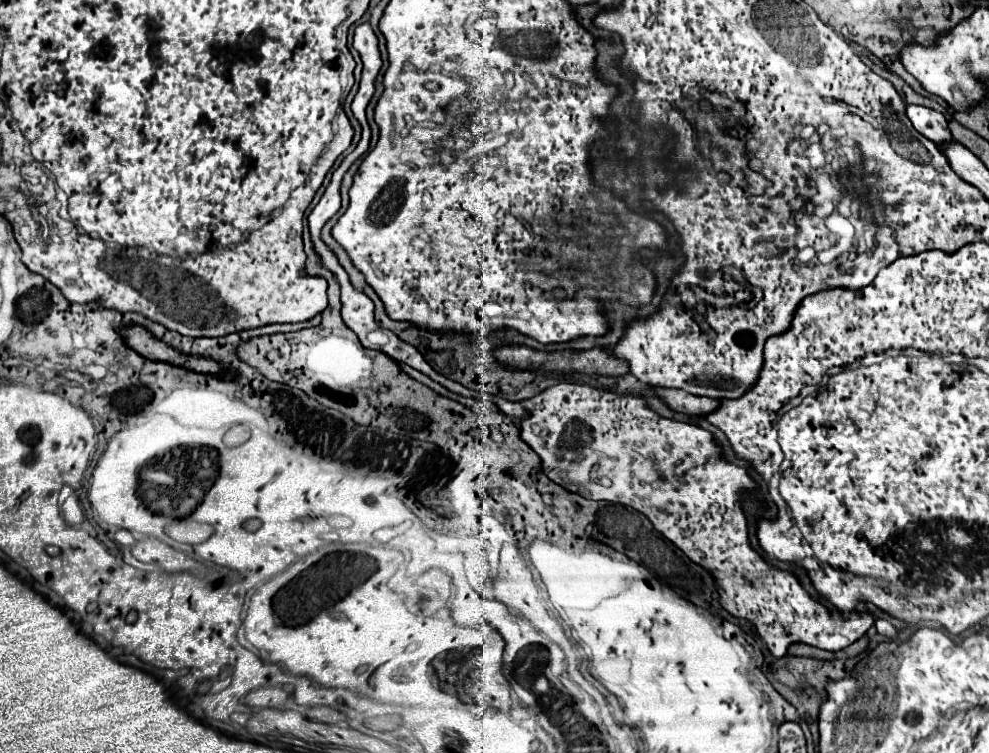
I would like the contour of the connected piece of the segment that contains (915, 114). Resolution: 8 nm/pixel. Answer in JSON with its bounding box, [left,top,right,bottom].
[907,105,953,151]

